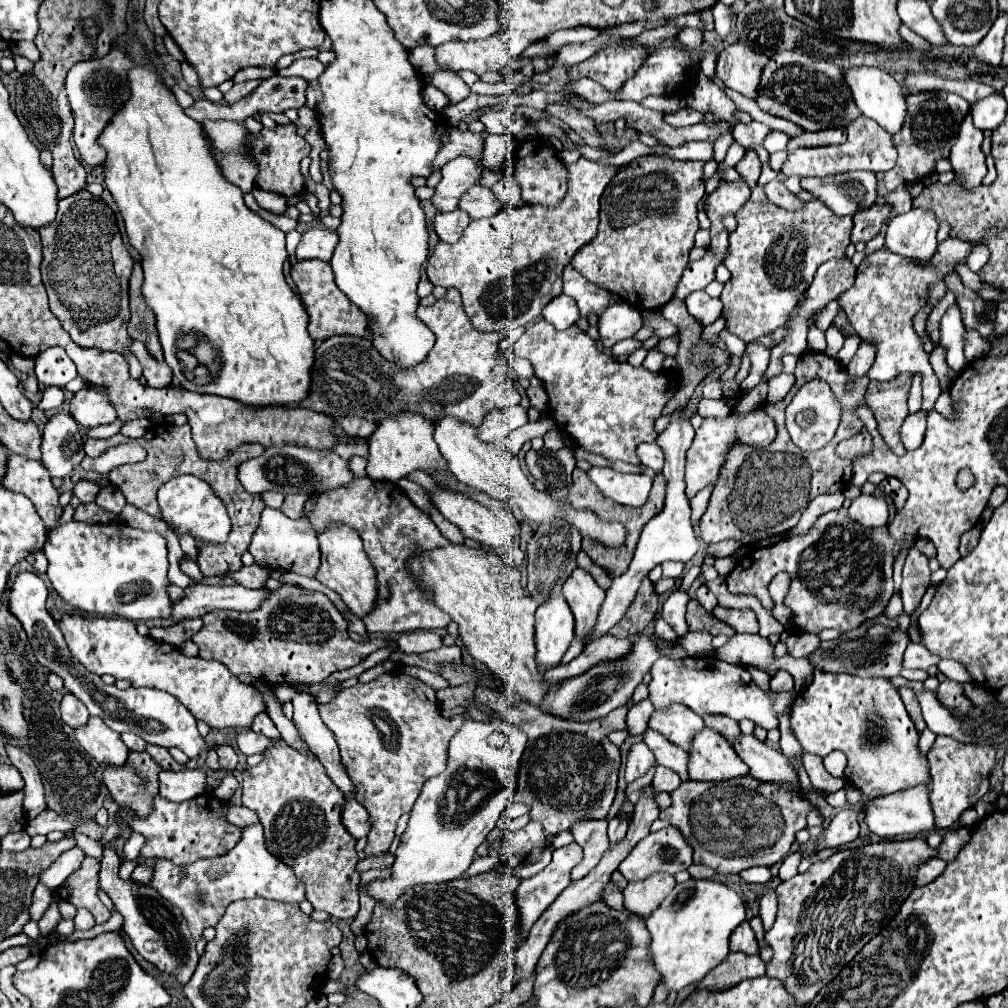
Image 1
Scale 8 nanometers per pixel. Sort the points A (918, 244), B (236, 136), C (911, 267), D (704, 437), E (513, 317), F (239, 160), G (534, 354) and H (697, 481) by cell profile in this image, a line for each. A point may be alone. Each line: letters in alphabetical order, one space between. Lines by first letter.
A
B F
C
D H
E
G

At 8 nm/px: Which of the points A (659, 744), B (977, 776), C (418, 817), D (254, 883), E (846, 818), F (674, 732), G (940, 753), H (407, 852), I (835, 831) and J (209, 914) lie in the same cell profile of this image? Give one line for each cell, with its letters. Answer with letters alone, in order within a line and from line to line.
A
B G
C H
D J
E I
F

